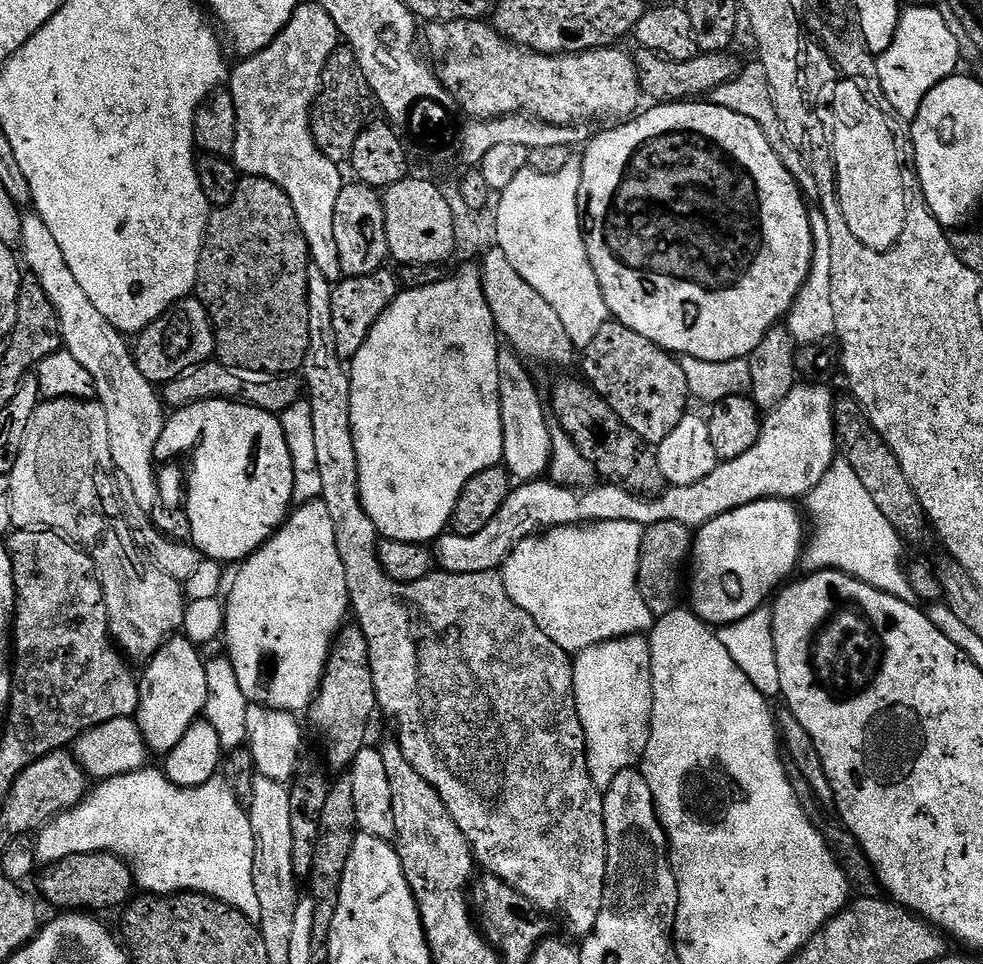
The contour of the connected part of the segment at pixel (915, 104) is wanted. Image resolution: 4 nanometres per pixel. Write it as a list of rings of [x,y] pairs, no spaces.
[[[924,4],[905,7],[900,14],[894,42],[890,42],[888,49],[876,56],[878,82],[882,82],[882,90],[890,106],[894,106],[896,113],[905,122],[916,117],[926,94],[930,94],[938,82],[957,75],[960,40],[956,37],[957,29],[948,25],[949,17],[945,16],[938,9],[927,8]]]

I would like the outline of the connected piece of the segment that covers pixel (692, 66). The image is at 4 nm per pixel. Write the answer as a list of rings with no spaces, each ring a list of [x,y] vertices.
[[[637,47],[634,52],[636,73],[640,79],[640,90],[652,102],[662,104],[679,104],[692,102],[697,98],[704,98],[711,94],[715,88],[730,82],[739,74],[742,61],[728,52],[701,52],[699,56],[690,58],[686,62],[668,60],[645,48]]]

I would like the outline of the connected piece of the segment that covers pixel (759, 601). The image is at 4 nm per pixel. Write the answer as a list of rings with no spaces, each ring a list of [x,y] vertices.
[[[779,498],[750,502],[698,529],[690,553],[690,607],[705,624],[733,624],[754,614],[793,575],[806,548],[806,520],[796,506]]]

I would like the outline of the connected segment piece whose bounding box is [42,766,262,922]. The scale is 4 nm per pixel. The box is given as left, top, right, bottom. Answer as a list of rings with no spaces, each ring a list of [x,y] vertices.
[[[145,766],[139,768],[137,772],[130,772],[121,776],[114,776],[109,780],[99,781],[85,795],[84,799],[78,801],[73,808],[67,808],[59,816],[55,816],[55,818],[49,820],[42,829],[42,835],[44,835],[42,860],[45,865],[50,865],[62,858],[70,858],[78,854],[109,852],[110,854],[119,856],[121,860],[125,860],[128,863],[128,867],[132,869],[132,878],[135,887],[141,893],[169,897],[178,892],[201,892],[204,896],[213,896],[216,900],[222,901],[226,906],[238,910],[247,920],[253,922],[259,921],[262,914],[262,909],[258,907],[258,894],[254,891],[254,858],[256,857],[256,851],[254,850],[254,830],[250,826],[250,818],[246,809],[236,801],[230,786],[227,785],[227,782],[220,774],[213,776],[212,779],[206,782],[202,782],[202,786],[194,786],[193,788],[183,788],[177,784],[170,783],[163,771],[156,769],[155,772],[152,766]]]

